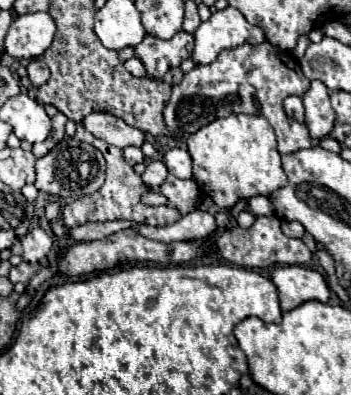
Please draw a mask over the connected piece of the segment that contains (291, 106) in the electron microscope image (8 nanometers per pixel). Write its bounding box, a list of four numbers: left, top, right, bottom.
[284,96,304,122]

